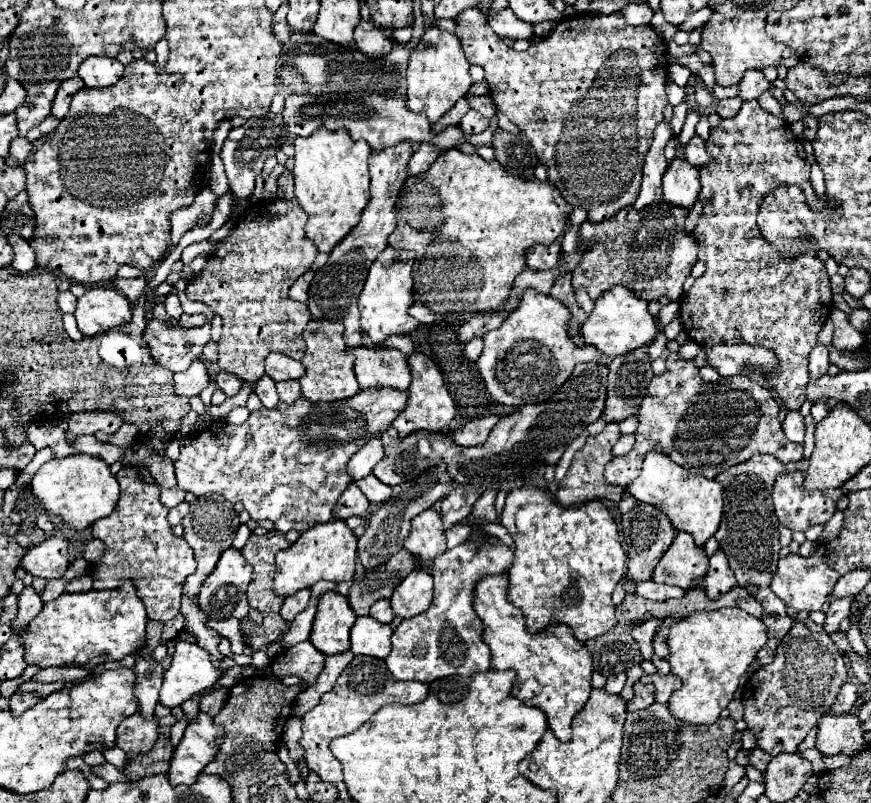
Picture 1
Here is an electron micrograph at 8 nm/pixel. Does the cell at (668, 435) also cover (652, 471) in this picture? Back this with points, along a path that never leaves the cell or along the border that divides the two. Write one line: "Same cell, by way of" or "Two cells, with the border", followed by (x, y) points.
Two cells, with the border (634, 479), (640, 476), (644, 457), (653, 449), (661, 450), (661, 452), (664, 452), (664, 455), (667, 455), (677, 464)

